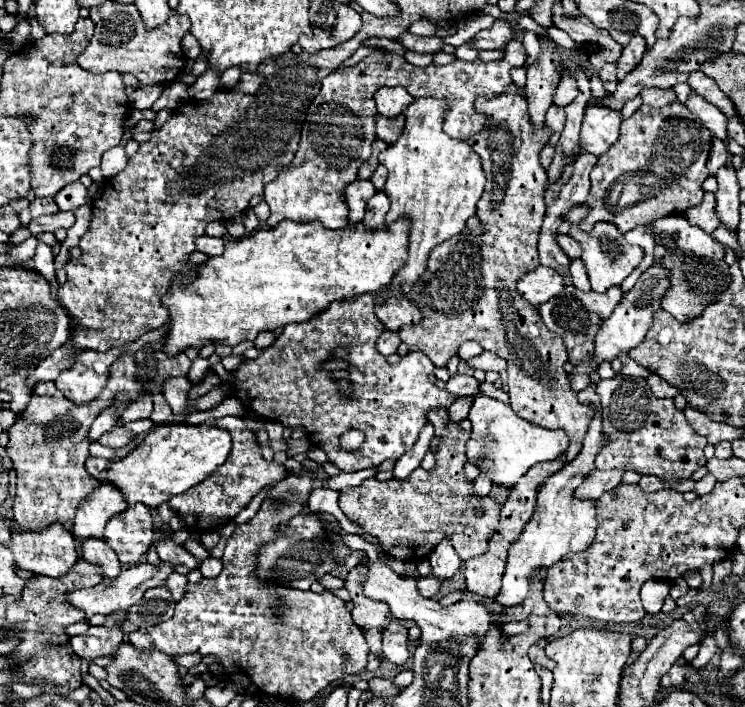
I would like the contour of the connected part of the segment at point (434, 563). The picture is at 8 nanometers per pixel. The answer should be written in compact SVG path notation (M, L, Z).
M441 540L439 546L429 554L431 558L431 574L439 574L443 580L451 578L455 570L461 566L461 558L457 556L453 544L449 540Z

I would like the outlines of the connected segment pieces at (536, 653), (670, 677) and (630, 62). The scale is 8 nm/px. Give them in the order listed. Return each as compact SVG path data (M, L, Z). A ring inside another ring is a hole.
M544 638L541 639L536 644L531 646L528 654L531 661L537 662L541 666L547 667L548 669L552 670L555 667L555 662L545 655L544 648L546 644L547 640L545 640Z
M679 658L679 660L671 666L671 670L661 678L661 690L671 690L671 688L677 688L679 684L685 682L685 680L683 680L683 664L685 664L685 660Z
M633 36L631 42L623 48L623 54L621 54L619 64L617 64L617 78L619 80L623 80L639 64L639 60L645 54L645 50L647 50L645 40L641 36Z

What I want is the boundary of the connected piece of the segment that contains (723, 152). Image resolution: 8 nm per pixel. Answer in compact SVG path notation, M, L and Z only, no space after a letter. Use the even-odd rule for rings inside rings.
M713 138L713 144L711 144L711 156L709 156L709 160L707 160L707 170L709 170L711 176L715 176L719 168L727 166L727 156L729 156L727 144L725 144L723 140Z

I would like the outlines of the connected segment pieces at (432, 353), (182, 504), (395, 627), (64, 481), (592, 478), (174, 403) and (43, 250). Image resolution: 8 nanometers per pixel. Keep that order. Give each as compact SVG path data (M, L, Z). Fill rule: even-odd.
M511 86L511 92L505 92L495 100L479 100L479 108L491 116L491 128L469 140L473 150L481 156L487 176L476 209L483 234L479 238L455 236L431 252L427 270L419 284L411 288L411 296L407 296L423 308L423 320L421 324L399 328L399 336L403 344L421 350L435 366L447 366L447 362L457 354L461 342L477 340L485 350L507 360L509 398L517 416L545 428L563 428L569 436L569 448L563 456L533 466L511 488L507 502L501 506L499 526L487 542L487 550L465 562L467 590L477 596L493 598L501 588L507 550L535 510L537 486L579 454L593 410L583 406L571 388L569 376L563 368L567 362L563 340L545 328L539 308L523 300L517 292L521 276L539 266L537 236L545 218L543 192L549 182L547 172L539 164L539 150L547 144L553 132L547 132L547 128L535 130L529 124L527 100L523 90L517 86Z
M223 416L223 418L217 418L217 426L219 428L225 428L229 430L231 438L233 438L233 446L231 446L231 452L225 460L223 466L219 466L209 478L205 478L203 482L191 486L187 492L179 494L179 496L173 496L169 500L171 504L171 510L179 516L179 520L183 522L185 528L191 530L191 526L197 526L197 524L213 524L213 520L216 521L215 525L219 525L226 521L219 520L219 518L235 518L237 512L249 504L249 500L259 492L263 490L265 486L273 484L273 482L279 482L283 480L283 476L287 474L285 466L277 464L277 462L267 462L263 456L261 456L261 450L259 450L259 444L257 444L257 438L255 434L247 428L245 420L243 418L237 418L237 416Z
M389 622L383 628L383 656L401 668L409 664L411 648L409 648L409 634L405 626L397 622Z
M123 354L119 360L115 360L111 366L109 390L105 390L105 394L91 404L71 404L71 400L67 400L51 380L35 384L29 406L17 416L17 422L5 430L9 436L5 450L13 460L13 468L17 472L17 498L13 502L13 518L23 530L43 532L55 522L65 530L71 530L79 504L93 494L95 486L101 486L101 480L95 480L85 468L91 444L89 428L99 412L107 408L119 392L131 394L133 400L143 394L139 384L135 384L133 354Z
M593 470L583 484L575 490L575 496L581 500L597 500L603 492L615 490L621 484L623 472L603 472L603 470Z
M171 378L171 380L165 380L163 396L171 404L173 413L181 419L184 419L189 410L189 404L191 404L189 394L187 394L190 389L191 382L187 378Z
M39 244L39 246L37 246L37 252L35 252L35 258L33 258L33 264L35 264L35 268L37 268L43 276L47 276L47 280L51 282L51 296L59 302L59 296L57 296L59 284L57 284L57 276L55 276L57 266L55 266L55 254L53 254L51 246Z

